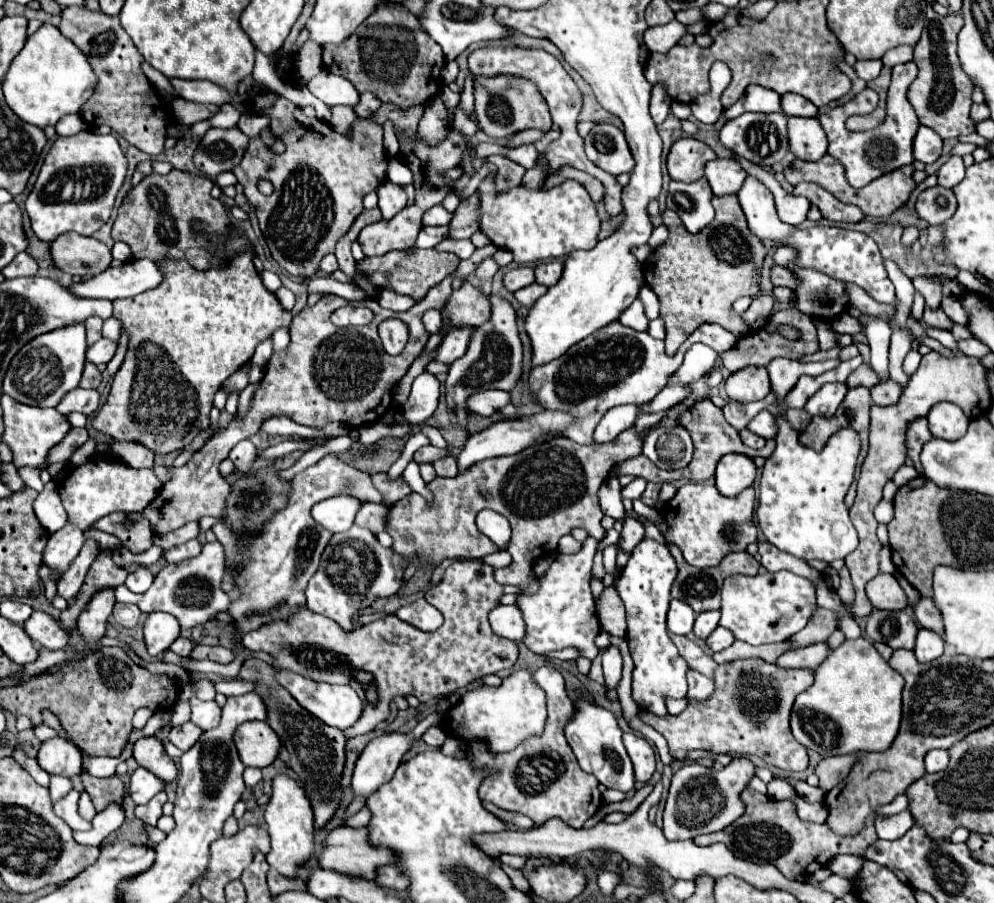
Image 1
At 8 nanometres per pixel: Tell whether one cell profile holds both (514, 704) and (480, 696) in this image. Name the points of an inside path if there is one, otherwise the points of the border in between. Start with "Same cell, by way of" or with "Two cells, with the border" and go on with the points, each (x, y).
Same cell, by way of (496, 708)

